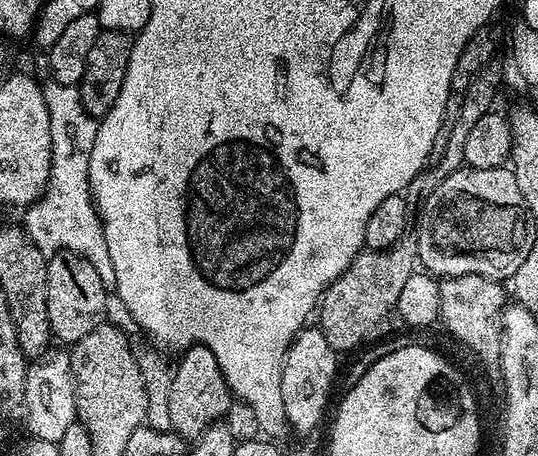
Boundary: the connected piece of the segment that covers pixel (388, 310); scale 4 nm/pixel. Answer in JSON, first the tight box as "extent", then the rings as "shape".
{"extent":[319,241,415,353],"shape":[[[402,241],[385,251],[365,249],[360,255],[356,255],[351,265],[347,265],[347,269],[321,297],[319,326],[323,337],[327,337],[327,345],[331,345],[331,349],[338,353],[356,352],[366,342],[364,339],[389,314],[394,314],[399,293],[414,271],[415,247],[412,242]]]}

